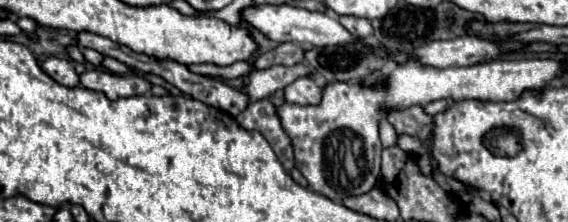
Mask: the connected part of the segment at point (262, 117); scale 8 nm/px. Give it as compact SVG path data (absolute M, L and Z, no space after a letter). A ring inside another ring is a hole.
M270 99L250 103L242 113L238 113L236 121L240 123L240 127L244 127L248 131L262 133L266 137L266 141L270 143L270 147L274 149L274 153L276 153L278 161L282 163L282 167L288 173L294 169L292 141L286 135L286 131L282 129L278 109Z

